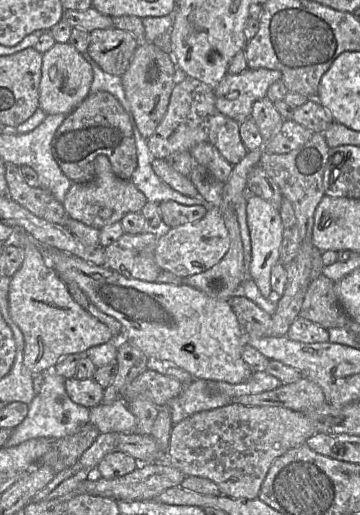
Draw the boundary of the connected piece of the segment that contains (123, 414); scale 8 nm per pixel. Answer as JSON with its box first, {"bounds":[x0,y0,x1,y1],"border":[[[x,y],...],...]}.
{"bounds":[89,399,136,433],"border":[[[123,399],[110,404],[101,403],[90,409],[89,422],[96,426],[100,433],[133,433],[136,429],[136,418],[129,411]]]}

